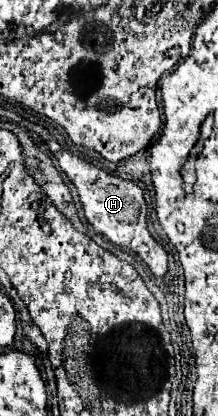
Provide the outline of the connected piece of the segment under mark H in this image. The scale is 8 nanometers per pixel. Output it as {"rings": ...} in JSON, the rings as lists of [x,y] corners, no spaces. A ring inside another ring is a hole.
{"rings":[[[61,148],[53,150],[53,156],[57,158],[61,172],[65,172],[67,178],[77,188],[85,218],[95,228],[95,232],[103,234],[117,246],[127,246],[129,250],[133,250],[141,258],[141,262],[145,262],[149,266],[153,276],[165,276],[167,252],[151,238],[151,234],[147,230],[147,204],[145,204],[141,188],[137,184],[133,184],[131,180],[111,176],[111,174],[99,170],[97,166],[91,166],[89,162],[85,162]]]}

